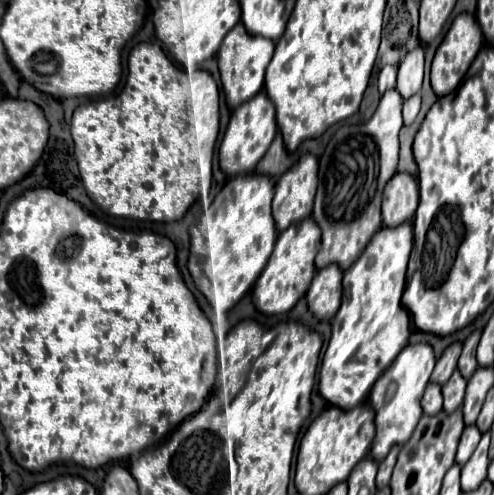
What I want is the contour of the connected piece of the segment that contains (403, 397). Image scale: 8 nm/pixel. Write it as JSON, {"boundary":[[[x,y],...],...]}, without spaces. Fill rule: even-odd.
{"boundary":[[[425,342],[407,344],[399,352],[399,356],[393,360],[393,364],[373,384],[369,402],[371,402],[371,408],[375,410],[377,434],[375,434],[375,440],[371,446],[371,456],[377,462],[385,458],[385,452],[389,452],[389,448],[393,444],[405,444],[405,440],[409,440],[409,436],[413,434],[413,428],[417,426],[417,420],[423,414],[419,402],[421,402],[421,392],[425,390],[425,384],[431,378],[433,364],[435,364],[435,356],[433,356],[433,348],[429,344],[425,344]]]}

